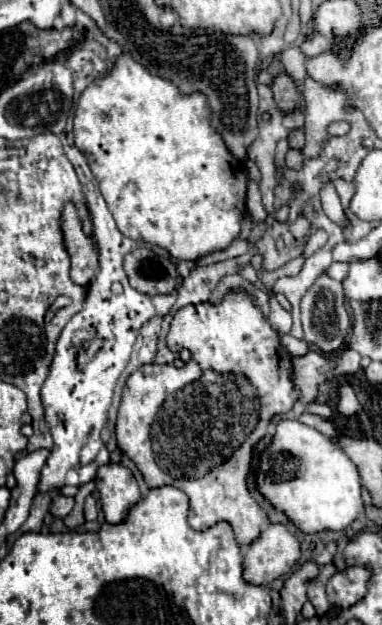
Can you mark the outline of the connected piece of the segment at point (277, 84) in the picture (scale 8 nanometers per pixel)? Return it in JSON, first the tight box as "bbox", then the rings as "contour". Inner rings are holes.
{"bbox":[271,73,301,115],"contour":[[[279,73],[279,75],[273,79],[271,91],[273,91],[275,103],[277,103],[277,107],[281,109],[283,115],[287,115],[287,113],[299,109],[301,91],[297,89],[297,83],[295,83],[287,73]]]}

